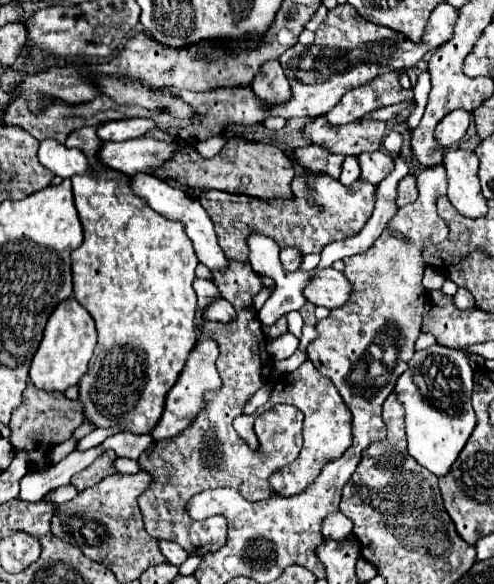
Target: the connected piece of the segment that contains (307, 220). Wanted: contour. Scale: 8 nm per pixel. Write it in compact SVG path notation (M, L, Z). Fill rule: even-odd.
M297 173L291 183L293 197L289 199L257 199L249 195L231 195L225 191L207 191L199 203L215 223L219 247L233 261L247 261L247 237L251 233L267 233L281 249L295 247L303 255L321 253L331 241L341 241L357 235L369 221L375 203L375 185L355 181L345 187L327 173Z

